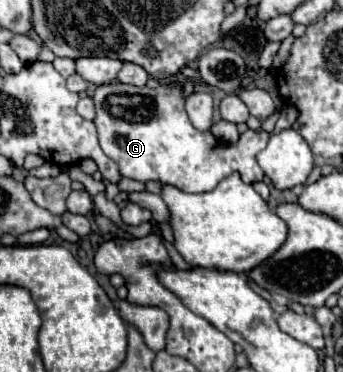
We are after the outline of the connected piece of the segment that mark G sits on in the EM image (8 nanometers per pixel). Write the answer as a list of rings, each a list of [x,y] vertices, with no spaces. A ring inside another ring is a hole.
[[[112,81],[106,85],[98,85],[92,99],[96,107],[94,125],[98,129],[100,147],[110,159],[116,161],[124,177],[142,183],[168,183],[186,193],[212,191],[218,181],[222,181],[230,173],[240,173],[242,181],[250,185],[262,181],[264,177],[260,165],[256,163],[256,153],[266,147],[270,135],[262,129],[248,129],[240,135],[240,141],[236,145],[224,145],[212,133],[196,131],[184,109],[186,95],[182,87],[160,83],[156,89],[150,89]],[[112,95],[130,95],[136,97],[138,103],[132,107],[116,107],[118,115],[112,115]]]

